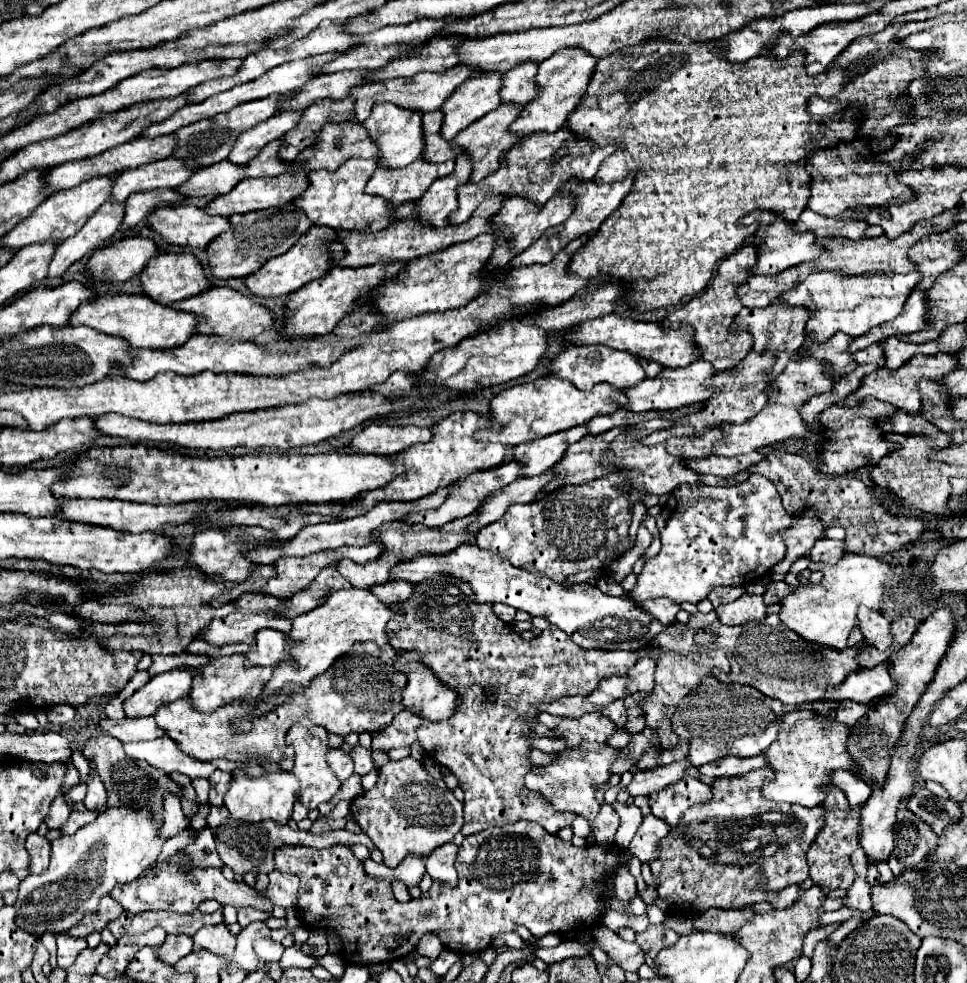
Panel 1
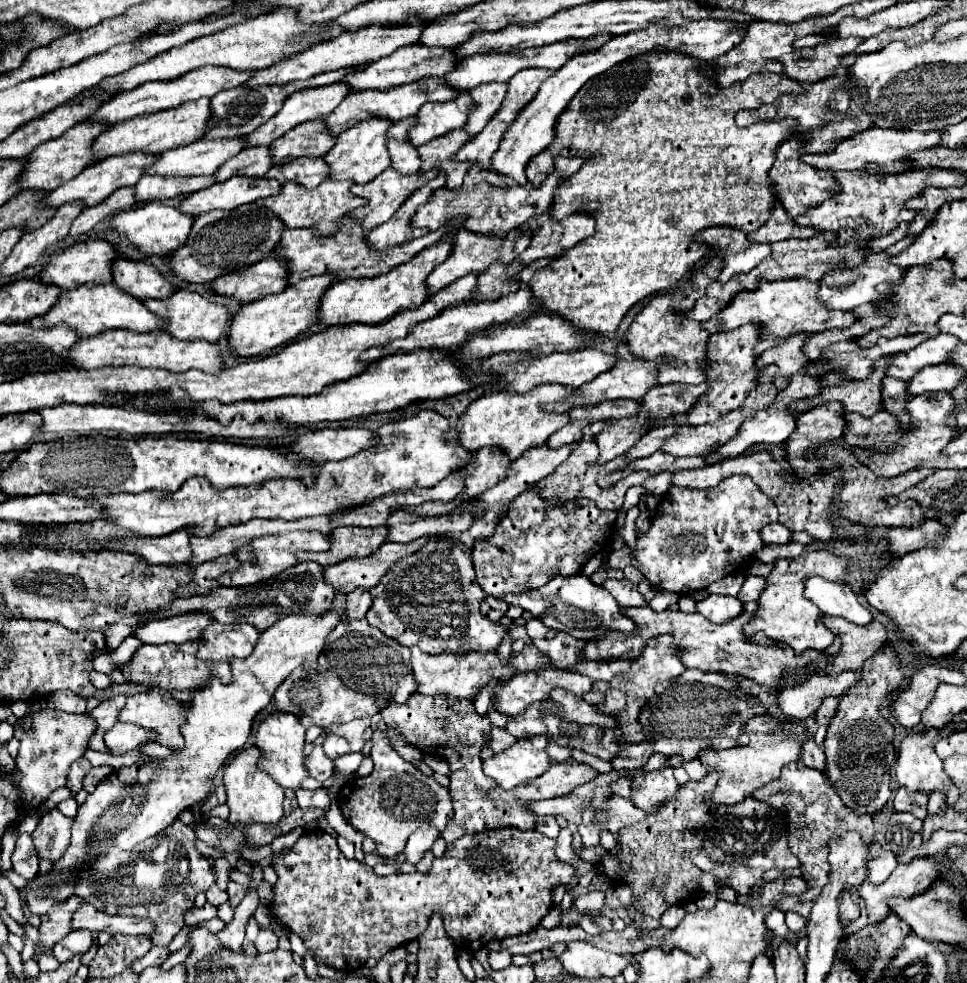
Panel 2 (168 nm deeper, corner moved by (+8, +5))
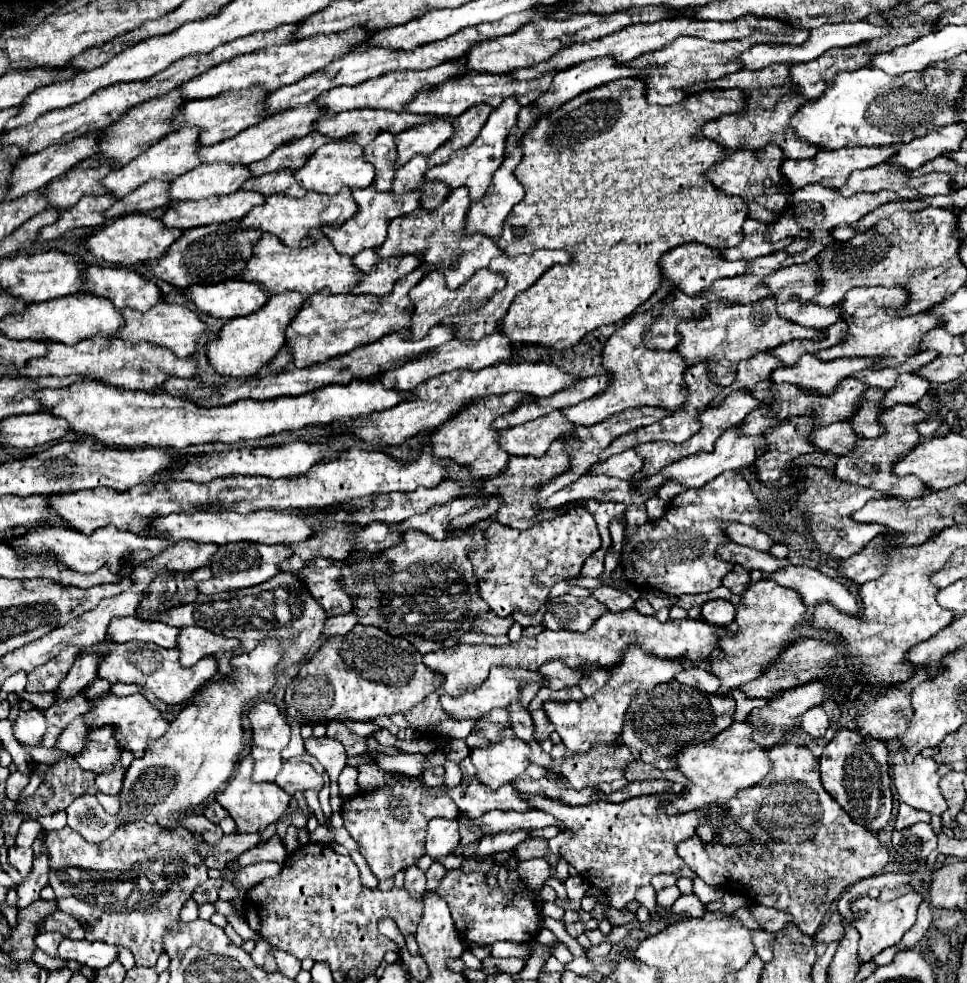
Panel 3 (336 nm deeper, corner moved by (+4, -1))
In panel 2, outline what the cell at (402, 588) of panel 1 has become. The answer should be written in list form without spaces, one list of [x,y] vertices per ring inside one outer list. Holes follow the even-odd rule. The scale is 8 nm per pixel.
[[[356,589],[346,597],[344,611],[348,611],[348,619],[362,619],[372,605],[372,595],[364,589]]]

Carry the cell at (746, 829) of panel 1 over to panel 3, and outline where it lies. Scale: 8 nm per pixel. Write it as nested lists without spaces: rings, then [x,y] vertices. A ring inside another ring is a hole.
[[[520,793],[520,795],[528,799],[536,809],[552,813],[556,819],[562,821],[566,829],[574,833],[572,841],[562,847],[562,857],[576,867],[578,875],[582,875],[590,887],[596,887],[604,895],[608,895],[610,905],[614,909],[626,909],[626,905],[634,901],[636,891],[648,885],[650,879],[658,873],[690,877],[690,879],[696,877],[696,873],[688,869],[688,865],[678,857],[676,845],[694,837],[696,827],[704,821],[704,817],[712,825],[716,841],[720,841],[722,845],[742,847],[742,845],[748,845],[752,839],[752,833],[746,833],[744,829],[740,829],[734,817],[730,817],[724,809],[720,809],[720,805],[704,807],[700,811],[690,811],[690,813],[668,815],[666,807],[676,797],[682,797],[684,793],[644,795],[624,803],[598,801],[598,803],[580,805],[580,807],[570,807],[540,795],[526,795],[526,793]]]

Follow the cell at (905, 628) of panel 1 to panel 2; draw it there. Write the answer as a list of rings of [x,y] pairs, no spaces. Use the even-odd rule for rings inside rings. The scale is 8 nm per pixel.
[[[822,615],[820,623],[824,623],[836,637],[842,639],[840,653],[824,669],[826,675],[836,675],[842,671],[860,671],[864,661],[870,659],[884,645],[888,635],[886,627],[878,621],[868,623],[868,627],[860,627],[860,625],[848,623],[846,619]]]

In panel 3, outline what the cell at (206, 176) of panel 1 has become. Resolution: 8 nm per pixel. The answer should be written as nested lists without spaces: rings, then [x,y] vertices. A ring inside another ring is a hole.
[[[310,133],[308,137],[298,137],[298,139],[286,141],[284,145],[276,147],[276,151],[270,153],[266,159],[248,165],[248,169],[254,177],[264,175],[264,173],[272,173],[272,171],[280,171],[286,167],[300,169],[300,165],[304,165],[308,161],[308,157],[318,147],[322,147],[326,141],[330,141],[330,137],[324,137],[320,133]]]

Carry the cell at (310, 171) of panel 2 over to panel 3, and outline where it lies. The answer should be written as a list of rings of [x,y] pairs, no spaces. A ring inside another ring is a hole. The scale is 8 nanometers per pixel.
[[[280,169],[276,173],[266,173],[260,177],[250,177],[242,189],[254,189],[258,193],[264,193],[266,197],[274,195],[274,193],[284,193],[290,197],[298,197],[302,199],[306,195],[306,189],[296,181],[294,171],[292,169]]]

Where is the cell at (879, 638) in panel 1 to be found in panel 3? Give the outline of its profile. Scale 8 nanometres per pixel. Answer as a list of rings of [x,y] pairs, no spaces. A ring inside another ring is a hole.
[[[788,565],[784,569],[774,571],[770,577],[782,587],[798,591],[806,607],[818,607],[820,603],[830,603],[832,607],[836,607],[846,615],[856,617],[860,613],[858,601],[848,591],[848,587],[844,583],[826,577],[818,569]]]

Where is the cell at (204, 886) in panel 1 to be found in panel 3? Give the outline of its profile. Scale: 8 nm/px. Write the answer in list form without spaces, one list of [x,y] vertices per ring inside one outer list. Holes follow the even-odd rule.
[[[136,821],[116,829],[116,833],[98,843],[88,843],[82,835],[68,825],[60,831],[46,833],[48,851],[52,853],[52,873],[48,885],[54,889],[58,907],[76,917],[86,927],[88,941],[104,941],[130,949],[136,957],[136,965],[156,965],[164,953],[164,935],[170,923],[180,919],[180,909],[192,897],[198,885],[208,879],[208,867],[198,853],[198,839],[184,827],[160,827],[146,821]]]

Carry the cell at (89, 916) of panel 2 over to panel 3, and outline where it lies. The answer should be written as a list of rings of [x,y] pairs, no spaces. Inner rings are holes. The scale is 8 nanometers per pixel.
[[[56,911],[50,917],[46,917],[42,931],[58,931],[64,937],[72,937],[72,939],[86,937],[86,929],[80,925],[80,921],[76,921],[72,915],[66,915],[62,911]]]

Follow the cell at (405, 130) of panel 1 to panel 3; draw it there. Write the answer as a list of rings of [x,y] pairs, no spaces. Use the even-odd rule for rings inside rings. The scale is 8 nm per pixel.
[[[352,137],[330,141],[330,143],[322,145],[306,161],[306,165],[296,171],[296,179],[302,183],[304,189],[316,191],[316,193],[328,193],[328,195],[334,195],[342,187],[366,189],[368,185],[374,183],[374,177],[376,177],[376,167],[366,159],[364,147],[360,143],[356,143]]]

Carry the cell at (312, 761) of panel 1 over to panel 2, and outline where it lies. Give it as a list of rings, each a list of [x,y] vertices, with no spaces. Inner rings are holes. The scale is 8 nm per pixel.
[[[270,713],[268,717],[264,717],[260,721],[260,727],[256,731],[256,747],[262,751],[262,759],[260,759],[260,769],[266,771],[278,785],[282,785],[284,789],[290,787],[290,789],[298,789],[300,783],[308,777],[308,771],[304,767],[304,735],[306,735],[306,729],[300,725],[298,717],[296,715],[290,715],[290,713]]]

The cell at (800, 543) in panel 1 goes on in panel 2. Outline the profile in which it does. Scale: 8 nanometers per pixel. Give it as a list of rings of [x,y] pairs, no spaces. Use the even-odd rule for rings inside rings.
[[[780,523],[766,525],[760,531],[760,537],[762,537],[764,543],[786,543],[786,541],[790,541],[790,535],[792,533],[786,527],[782,527]]]

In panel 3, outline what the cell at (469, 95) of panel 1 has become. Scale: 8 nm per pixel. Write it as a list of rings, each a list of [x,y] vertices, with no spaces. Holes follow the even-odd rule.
[[[438,117],[434,121],[426,121],[416,125],[400,135],[396,135],[396,149],[398,149],[398,167],[408,163],[416,153],[432,155],[438,147],[442,147],[454,135],[454,125],[448,117]]]

